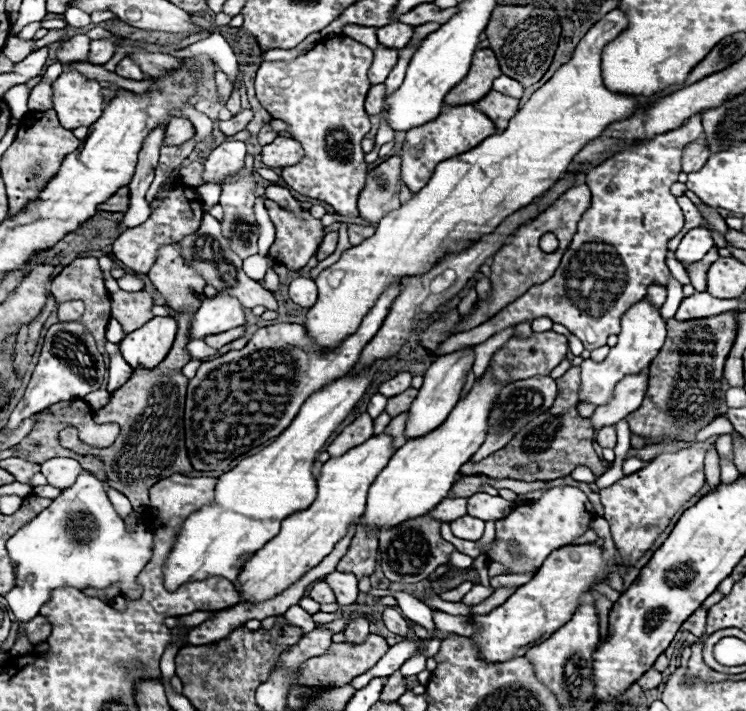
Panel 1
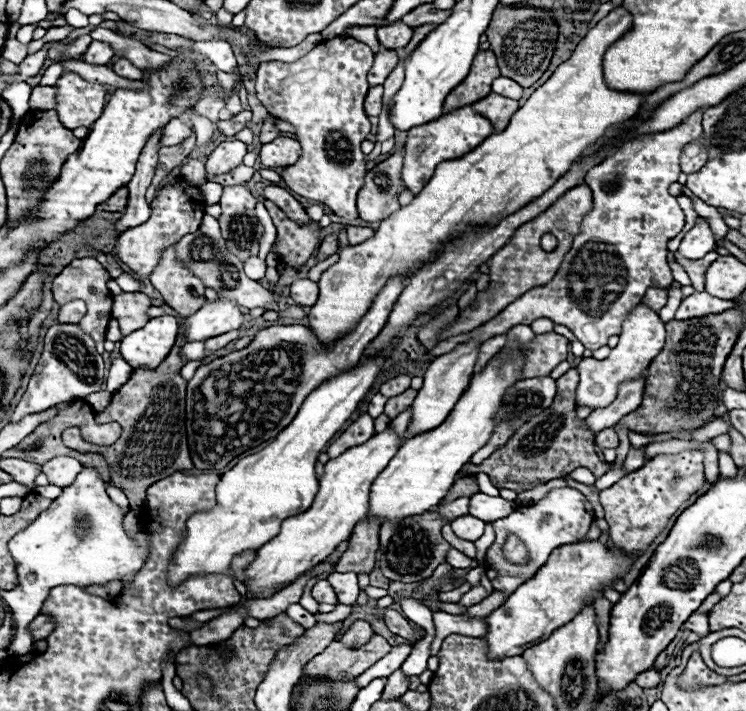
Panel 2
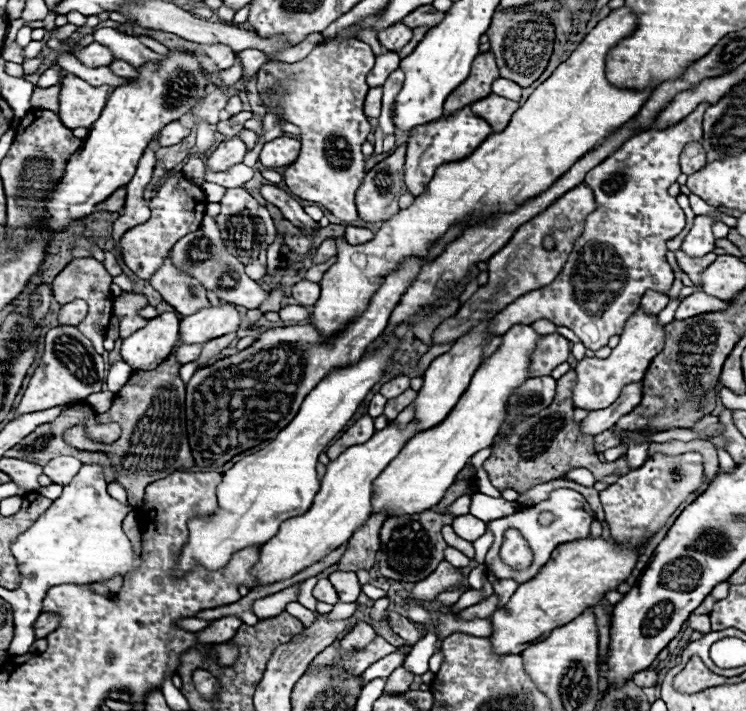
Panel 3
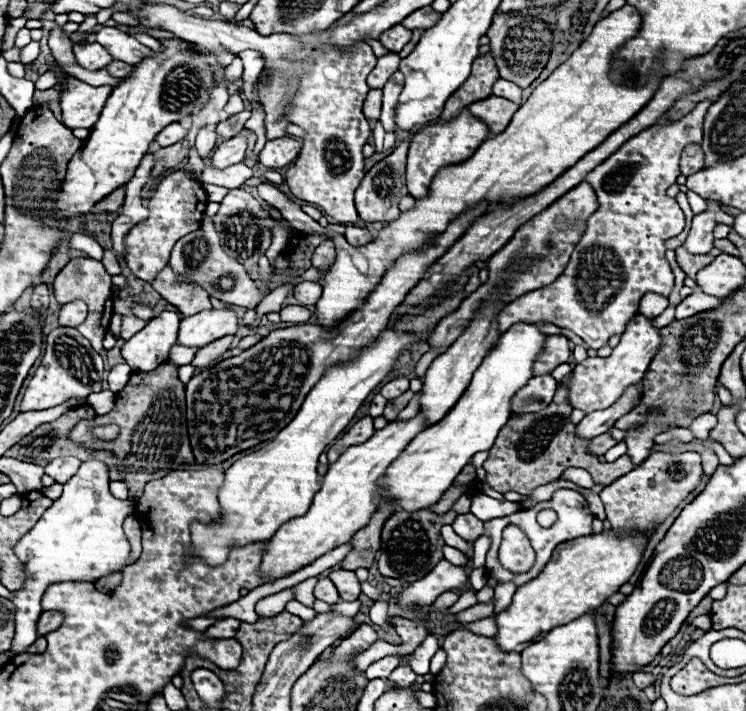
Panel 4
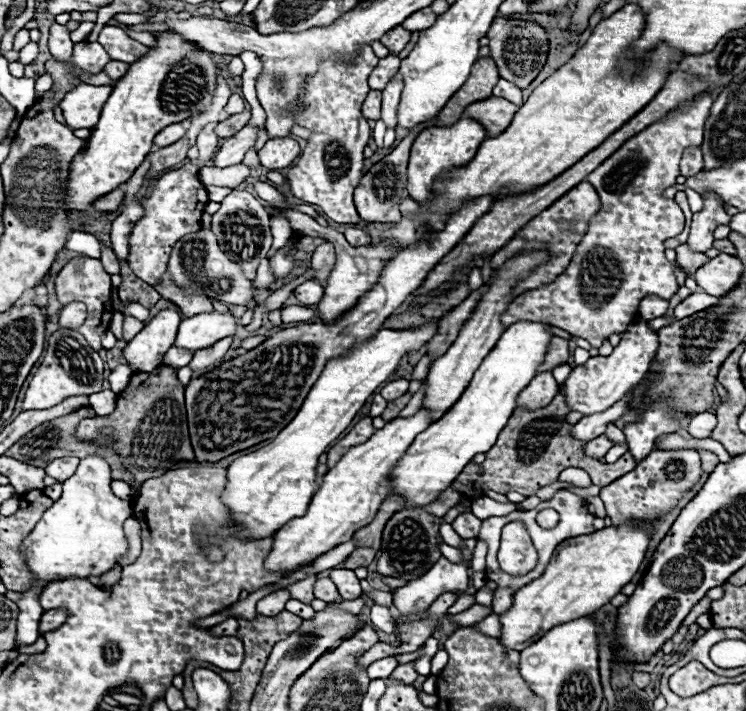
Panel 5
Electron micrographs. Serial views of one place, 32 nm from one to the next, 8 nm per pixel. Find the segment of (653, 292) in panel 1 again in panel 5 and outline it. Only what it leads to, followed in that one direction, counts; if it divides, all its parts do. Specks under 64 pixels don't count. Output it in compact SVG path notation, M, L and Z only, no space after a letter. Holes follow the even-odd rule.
M648 296L640 302L640 318L644 320L654 320L660 318L668 310L668 300L660 300L654 296Z

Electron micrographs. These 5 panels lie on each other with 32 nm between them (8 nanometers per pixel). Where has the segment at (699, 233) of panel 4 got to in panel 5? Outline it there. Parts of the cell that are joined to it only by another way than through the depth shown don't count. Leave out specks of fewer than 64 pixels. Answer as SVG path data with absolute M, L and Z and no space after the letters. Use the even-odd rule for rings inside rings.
M706 192L702 194L702 200L704 208L692 216L692 230L686 242L696 252L706 252L708 248L712 248L714 228L720 224L728 224L730 220L720 196L716 196L714 192Z

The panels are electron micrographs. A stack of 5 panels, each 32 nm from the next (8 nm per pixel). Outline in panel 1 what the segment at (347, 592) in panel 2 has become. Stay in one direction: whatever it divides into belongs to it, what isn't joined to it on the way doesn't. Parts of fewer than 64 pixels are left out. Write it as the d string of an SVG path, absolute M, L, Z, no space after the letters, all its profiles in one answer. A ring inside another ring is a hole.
M332 572L324 578L336 594L338 604L354 604L358 598L358 580L350 572Z

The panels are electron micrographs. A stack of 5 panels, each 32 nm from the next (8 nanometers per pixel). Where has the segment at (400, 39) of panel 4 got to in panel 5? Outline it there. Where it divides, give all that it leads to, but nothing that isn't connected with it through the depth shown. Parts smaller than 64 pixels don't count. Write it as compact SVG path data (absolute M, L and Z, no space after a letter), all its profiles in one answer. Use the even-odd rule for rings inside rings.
M392 28L392 32L386 32L386 36L380 40L392 54L398 54L404 50L404 46L410 42L410 32L404 28Z

